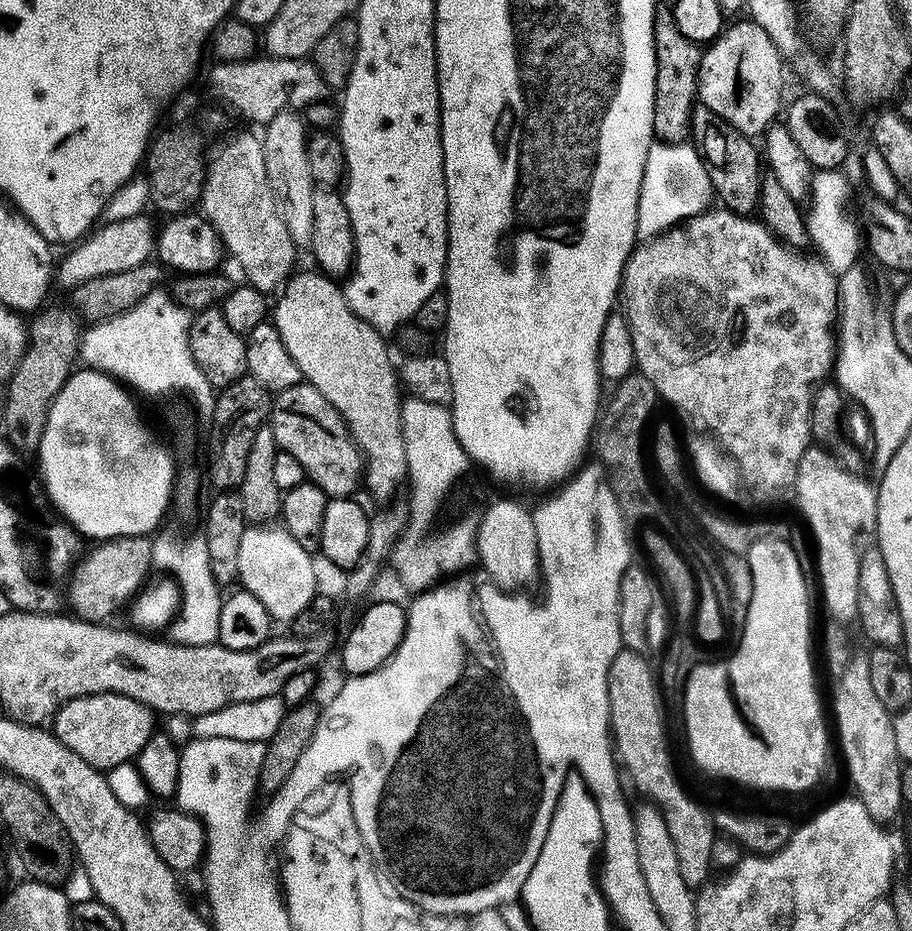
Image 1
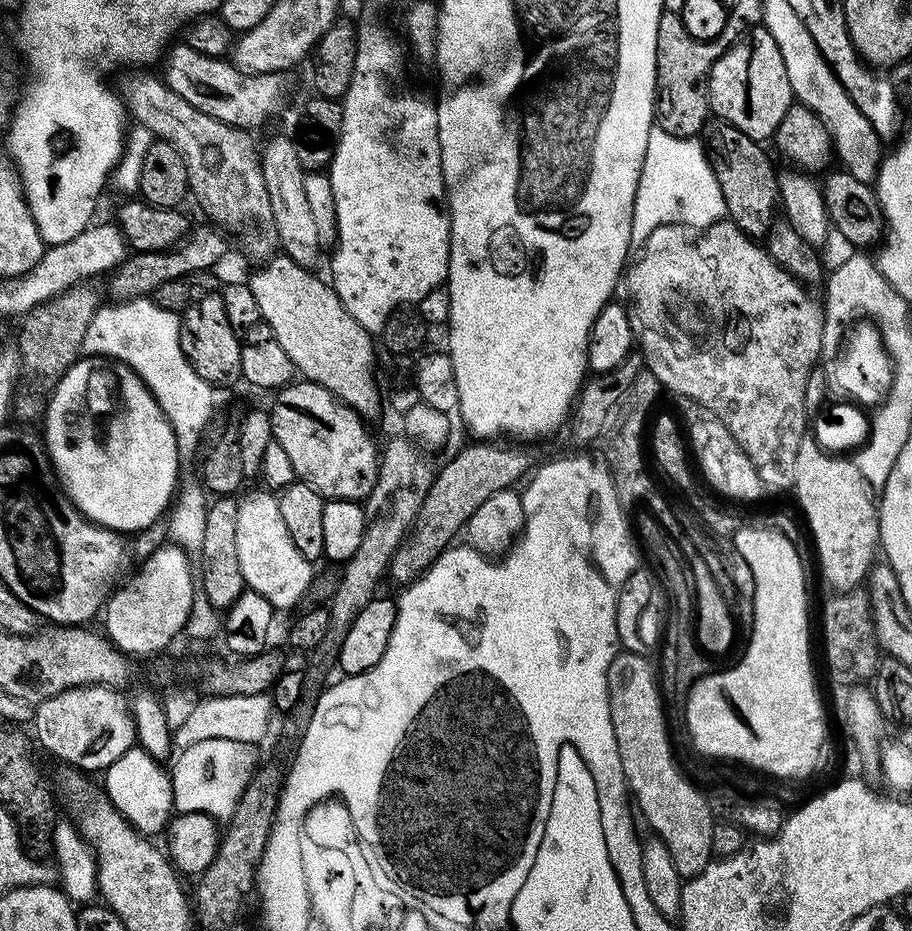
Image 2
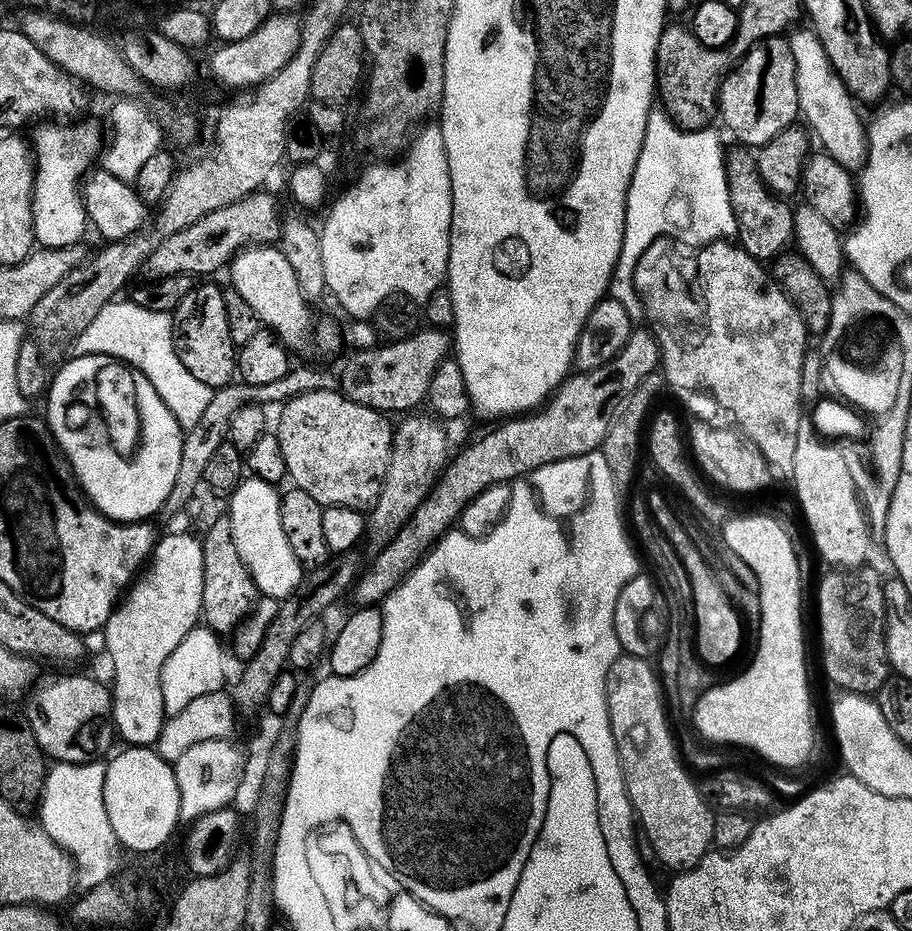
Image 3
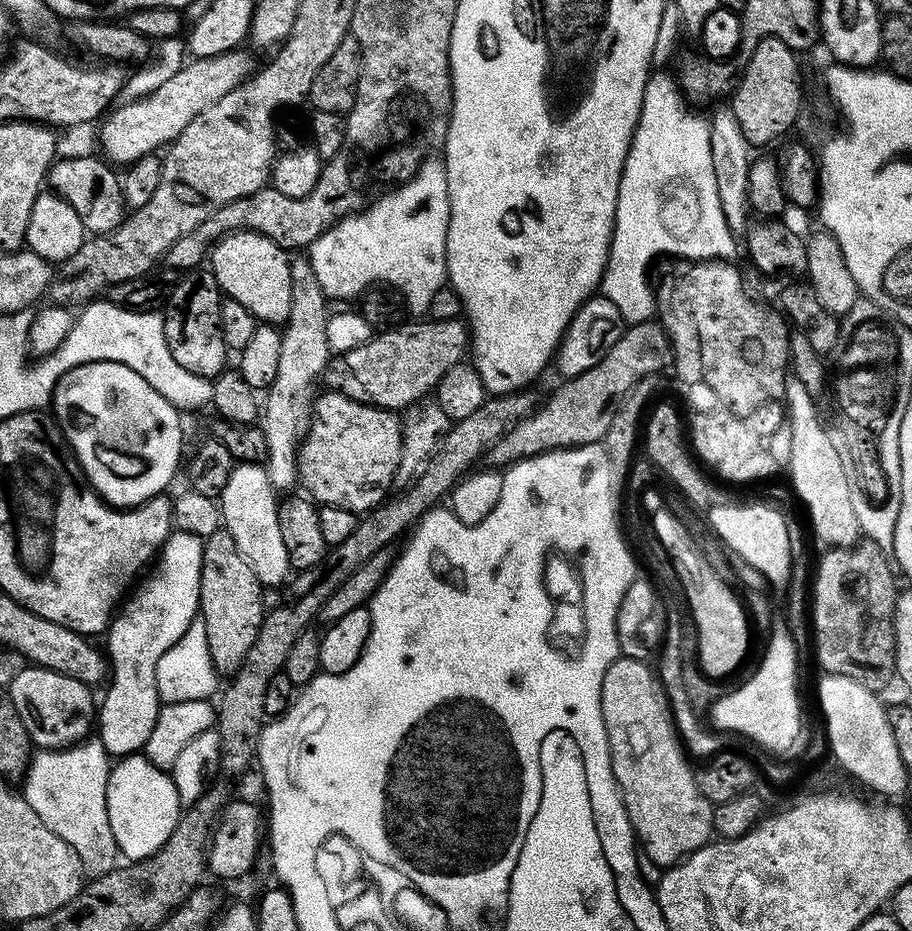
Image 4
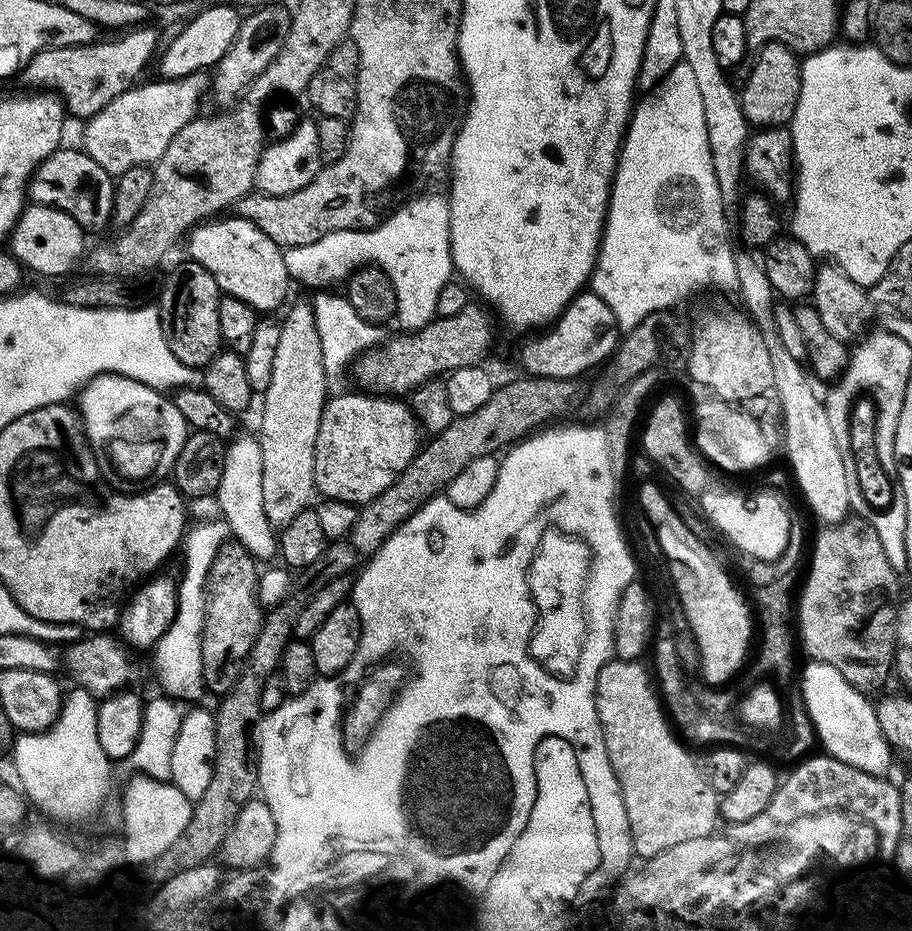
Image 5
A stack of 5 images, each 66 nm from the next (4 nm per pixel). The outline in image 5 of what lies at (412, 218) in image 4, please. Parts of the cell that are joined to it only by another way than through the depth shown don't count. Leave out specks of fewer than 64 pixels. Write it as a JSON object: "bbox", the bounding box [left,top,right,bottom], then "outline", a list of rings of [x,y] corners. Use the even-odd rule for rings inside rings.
{"bbox":[283,194,454,332],"outline":[[[416,194],[405,199],[375,228],[338,230],[310,242],[310,246],[283,249],[289,277],[312,290],[328,290],[331,284],[347,281],[358,268],[375,265],[388,275],[396,291],[396,316],[401,329],[416,332],[436,319],[438,294],[454,276],[448,200],[440,196]]]}

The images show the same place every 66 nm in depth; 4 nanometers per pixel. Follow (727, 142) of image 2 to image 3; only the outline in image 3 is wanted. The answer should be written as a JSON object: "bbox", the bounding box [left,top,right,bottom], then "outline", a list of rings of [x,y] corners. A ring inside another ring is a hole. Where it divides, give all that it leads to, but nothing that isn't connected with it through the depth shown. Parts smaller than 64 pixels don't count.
{"bbox":[726,147,793,262],"outline":[[[747,147],[737,149],[737,152],[726,156],[728,201],[732,207],[734,236],[746,254],[761,262],[771,262],[793,243],[793,209],[787,208],[783,199],[774,198],[764,184],[756,169],[755,155]]]}

